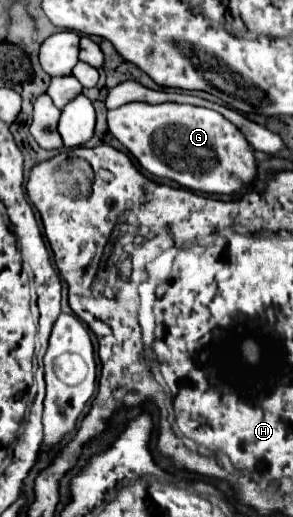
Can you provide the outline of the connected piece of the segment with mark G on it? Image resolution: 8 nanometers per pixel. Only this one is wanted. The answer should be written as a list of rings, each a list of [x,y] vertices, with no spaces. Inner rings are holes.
[[[130,102],[108,112],[110,132],[126,146],[138,164],[152,176],[178,182],[182,188],[204,194],[236,194],[242,184],[258,176],[254,146],[220,112],[188,104]],[[172,146],[178,146],[170,152]]]

